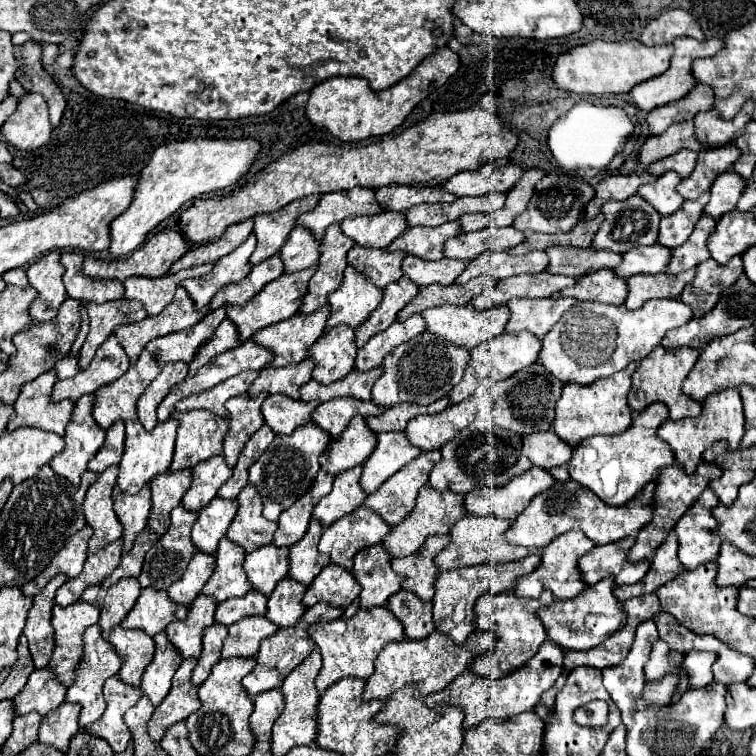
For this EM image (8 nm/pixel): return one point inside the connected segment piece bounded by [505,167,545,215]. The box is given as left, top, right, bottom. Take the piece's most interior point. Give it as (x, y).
(517, 199)

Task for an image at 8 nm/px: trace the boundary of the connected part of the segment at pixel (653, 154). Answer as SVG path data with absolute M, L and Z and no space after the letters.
M693 121L673 123L665 133L651 135L641 149L639 159L647 167L649 163L665 159L665 157L669 157L669 155L673 155L681 149L691 149L691 151L701 151L703 149L703 145L695 137Z

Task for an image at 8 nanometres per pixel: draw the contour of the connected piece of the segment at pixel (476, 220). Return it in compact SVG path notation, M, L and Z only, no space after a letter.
M485 213L463 215L459 221L461 221L463 231L477 231L477 229L481 229L481 227L485 227L485 225L489 225L489 223L491 223L491 221L489 221L489 217L487 217Z

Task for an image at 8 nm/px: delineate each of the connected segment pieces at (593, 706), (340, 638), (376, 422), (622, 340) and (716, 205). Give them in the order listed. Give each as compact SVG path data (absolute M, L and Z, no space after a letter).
M591 701L587 705L581 705L573 713L573 721L577 725L589 725L589 727L601 727L607 721L607 705L603 701Z
M371 607L371 609L359 609L349 619L337 619L329 623L317 623L309 629L311 639L317 643L321 655L323 655L323 667L317 675L317 689L319 693L325 693L335 681L343 677L361 677L367 679L373 673L373 665L381 649L391 641L403 641L403 625L401 621L387 609L387 607Z
M449 397L439 399L437 403L431 405L415 405L415 403L397 403L393 407L389 407L383 415L377 417L367 417L367 425L375 431L403 431L403 427L407 427L407 423L411 419L415 419L417 415L433 415L433 413L441 413L443 409L447 409L451 405Z
M679 297L651 299L641 309L629 311L625 305L577 303L559 323L543 337L539 359L563 383L577 381L581 385L593 383L599 377L609 377L625 369L633 361L645 359L653 347L661 343L669 329L675 329L693 319L693 311Z
M725 171L723 175L719 175L719 179L715 179L715 183L709 189L711 199L705 205L705 213L711 215L715 221L719 221L721 215L735 209L735 205L737 205L745 187L747 187L747 181L743 181L733 171Z

